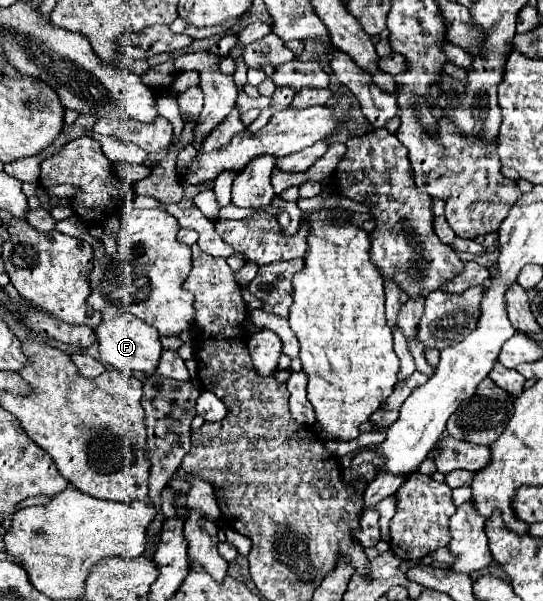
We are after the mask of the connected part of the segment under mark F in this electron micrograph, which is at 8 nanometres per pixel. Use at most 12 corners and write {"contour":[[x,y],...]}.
{"contour":[[120,315],[96,329],[100,361],[152,375],[158,331]]}

